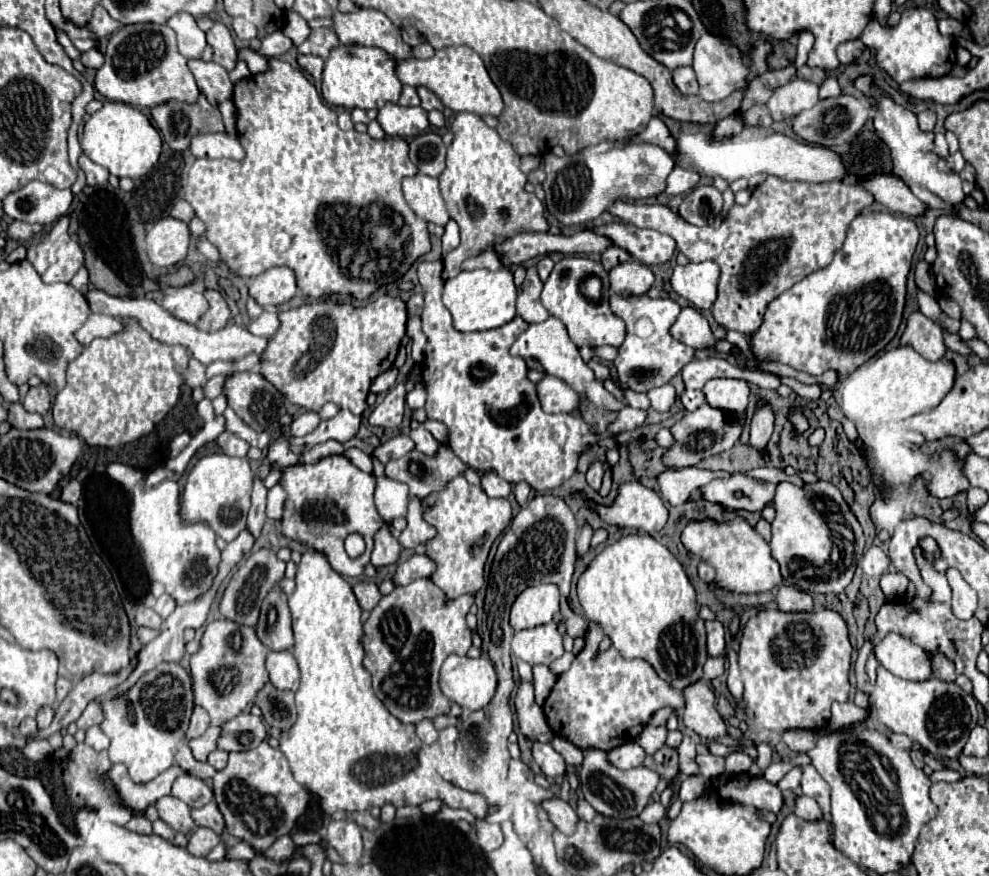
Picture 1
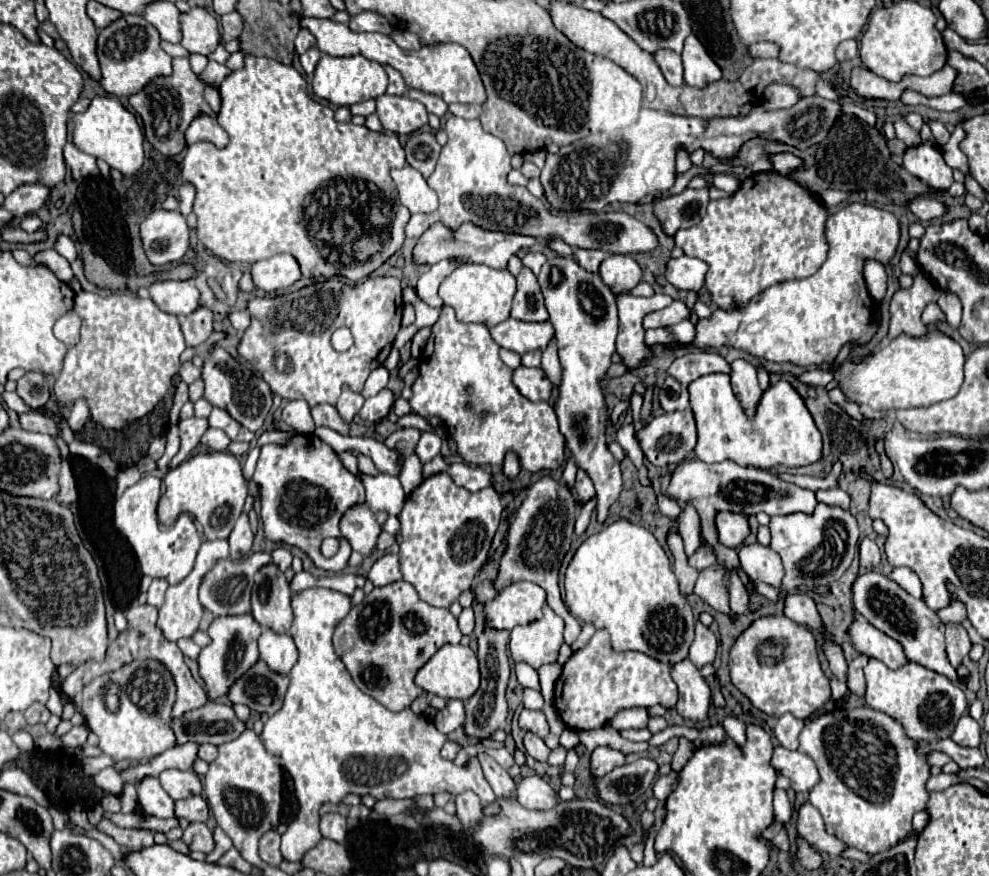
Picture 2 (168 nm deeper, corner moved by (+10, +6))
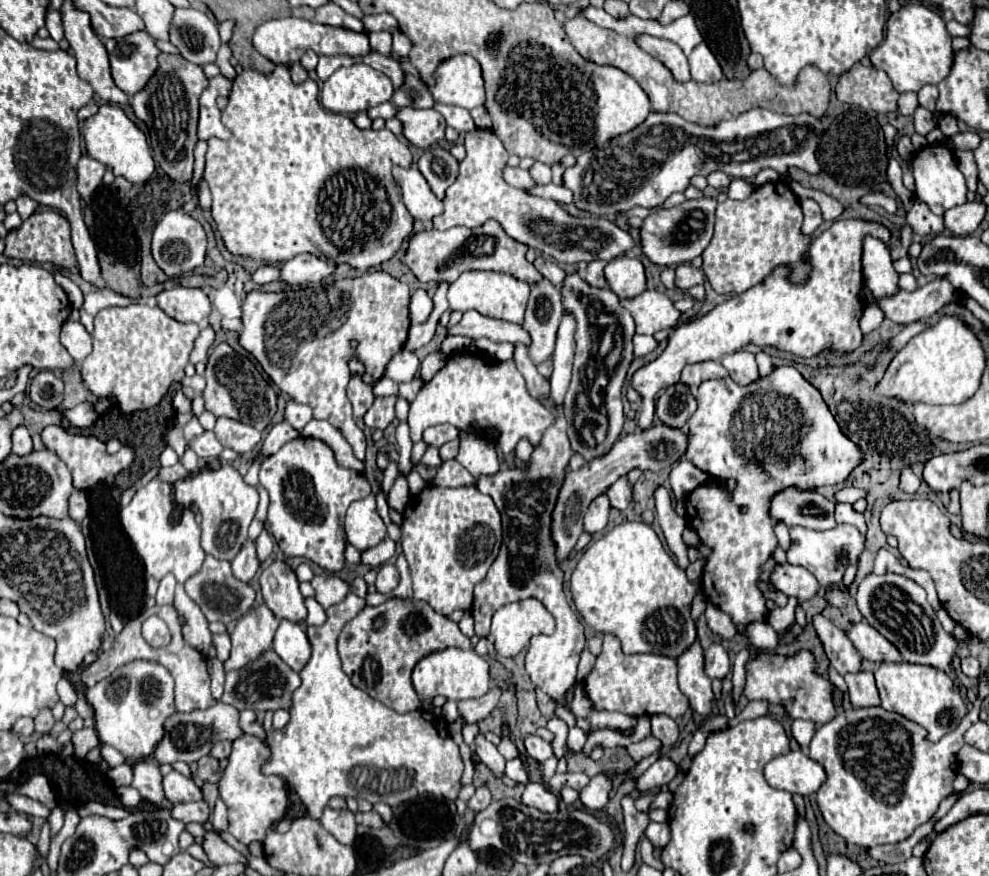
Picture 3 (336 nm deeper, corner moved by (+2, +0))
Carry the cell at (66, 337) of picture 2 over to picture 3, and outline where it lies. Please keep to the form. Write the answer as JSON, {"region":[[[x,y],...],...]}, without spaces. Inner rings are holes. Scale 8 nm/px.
{"region":[[[65,322],[61,330],[61,344],[67,348],[67,352],[81,362],[91,352],[91,334],[81,322]]]}

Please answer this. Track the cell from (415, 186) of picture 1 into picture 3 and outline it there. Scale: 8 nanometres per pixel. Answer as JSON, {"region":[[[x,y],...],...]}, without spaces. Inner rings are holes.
{"region":[[[395,166],[393,176],[401,188],[403,202],[415,220],[431,222],[433,216],[439,216],[443,212],[443,202],[431,192],[427,180],[417,170],[417,166],[411,168]]]}

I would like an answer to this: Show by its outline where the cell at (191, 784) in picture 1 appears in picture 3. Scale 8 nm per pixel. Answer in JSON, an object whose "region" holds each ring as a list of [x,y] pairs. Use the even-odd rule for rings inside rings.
{"region":[[[171,770],[171,772],[163,778],[163,790],[165,790],[167,798],[171,798],[171,802],[175,802],[175,804],[179,804],[179,802],[203,800],[201,788],[199,788],[191,778],[179,774],[177,770]]]}

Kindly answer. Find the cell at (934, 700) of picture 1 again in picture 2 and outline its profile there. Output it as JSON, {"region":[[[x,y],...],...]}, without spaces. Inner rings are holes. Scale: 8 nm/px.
{"region":[[[869,658],[869,664],[865,666],[865,678],[867,704],[901,722],[913,740],[933,742],[949,738],[955,722],[967,708],[965,694],[959,686],[955,686],[947,676],[941,676],[915,662],[907,662],[901,668],[891,670],[883,662]]]}

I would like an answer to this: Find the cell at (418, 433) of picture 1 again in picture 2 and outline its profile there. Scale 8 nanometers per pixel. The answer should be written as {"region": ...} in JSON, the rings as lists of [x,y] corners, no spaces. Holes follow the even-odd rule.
{"region":[[[423,432],[421,440],[419,440],[417,448],[415,448],[417,456],[421,458],[421,462],[423,464],[431,462],[439,454],[439,450],[441,450],[441,438],[437,434],[433,434],[433,432]]]}

